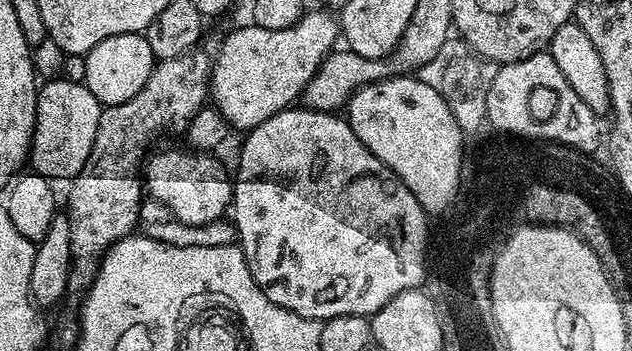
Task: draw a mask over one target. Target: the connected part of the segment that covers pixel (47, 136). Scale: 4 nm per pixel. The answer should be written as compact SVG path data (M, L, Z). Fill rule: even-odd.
M67 78L45 81L37 94L37 110L32 127L33 140L30 142L28 155L31 169L55 181L73 179L81 172L91 154L103 109L85 83Z

